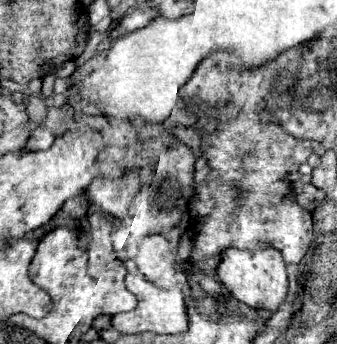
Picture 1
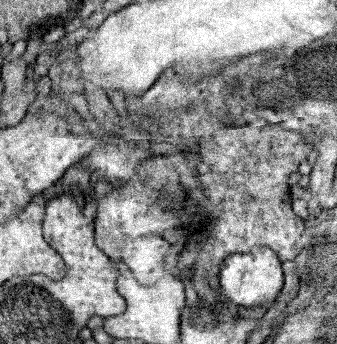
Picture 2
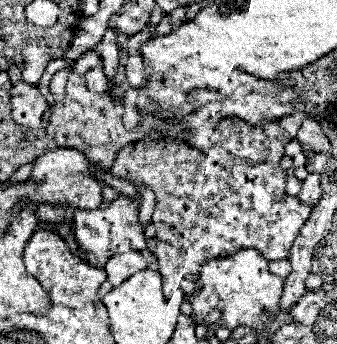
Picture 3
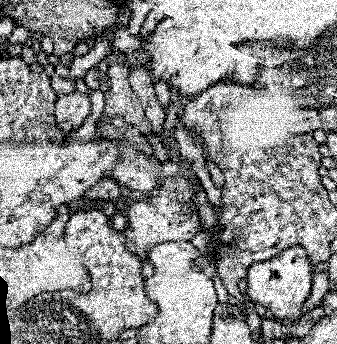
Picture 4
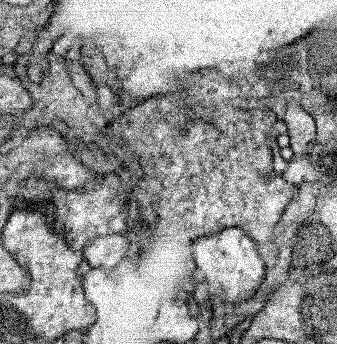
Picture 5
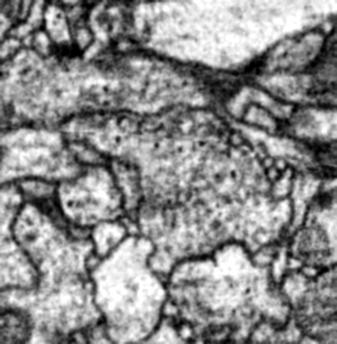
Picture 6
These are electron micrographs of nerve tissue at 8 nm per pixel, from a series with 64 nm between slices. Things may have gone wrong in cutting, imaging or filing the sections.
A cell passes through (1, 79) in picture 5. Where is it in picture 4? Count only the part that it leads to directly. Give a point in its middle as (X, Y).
(71, 111)

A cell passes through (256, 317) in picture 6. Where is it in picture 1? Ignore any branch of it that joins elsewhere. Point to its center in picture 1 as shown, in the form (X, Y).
(260, 282)

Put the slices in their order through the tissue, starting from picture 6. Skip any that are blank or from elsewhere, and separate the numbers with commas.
6, 3, 5, 4, 2, 1

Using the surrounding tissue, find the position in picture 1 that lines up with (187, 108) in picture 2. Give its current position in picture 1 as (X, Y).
(227, 101)

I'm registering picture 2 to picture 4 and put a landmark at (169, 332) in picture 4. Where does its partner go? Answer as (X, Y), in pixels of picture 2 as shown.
(135, 329)

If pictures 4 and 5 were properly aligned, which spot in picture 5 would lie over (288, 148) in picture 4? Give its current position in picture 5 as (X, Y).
(248, 125)

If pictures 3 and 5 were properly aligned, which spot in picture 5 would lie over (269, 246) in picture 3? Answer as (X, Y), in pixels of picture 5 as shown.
(253, 226)

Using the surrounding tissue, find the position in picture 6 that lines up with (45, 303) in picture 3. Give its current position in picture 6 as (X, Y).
(34, 276)

